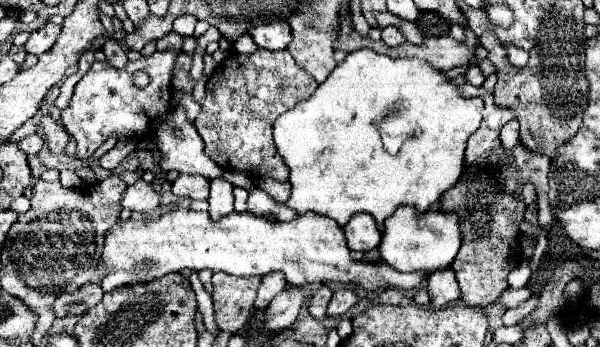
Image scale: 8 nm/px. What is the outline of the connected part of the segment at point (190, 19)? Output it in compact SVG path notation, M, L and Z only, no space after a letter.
M179 16L179 18L173 22L173 30L175 30L177 34L181 34L181 36L193 36L195 26L197 26L195 16Z

